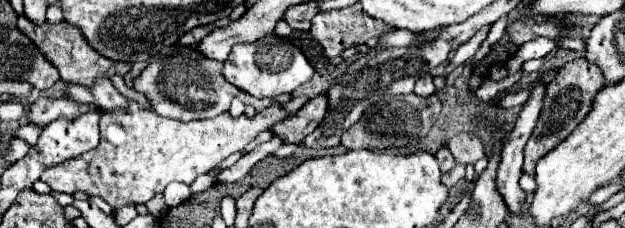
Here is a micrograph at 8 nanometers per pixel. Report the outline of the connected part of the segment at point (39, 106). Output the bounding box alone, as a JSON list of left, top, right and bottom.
[27,97,95,127]

